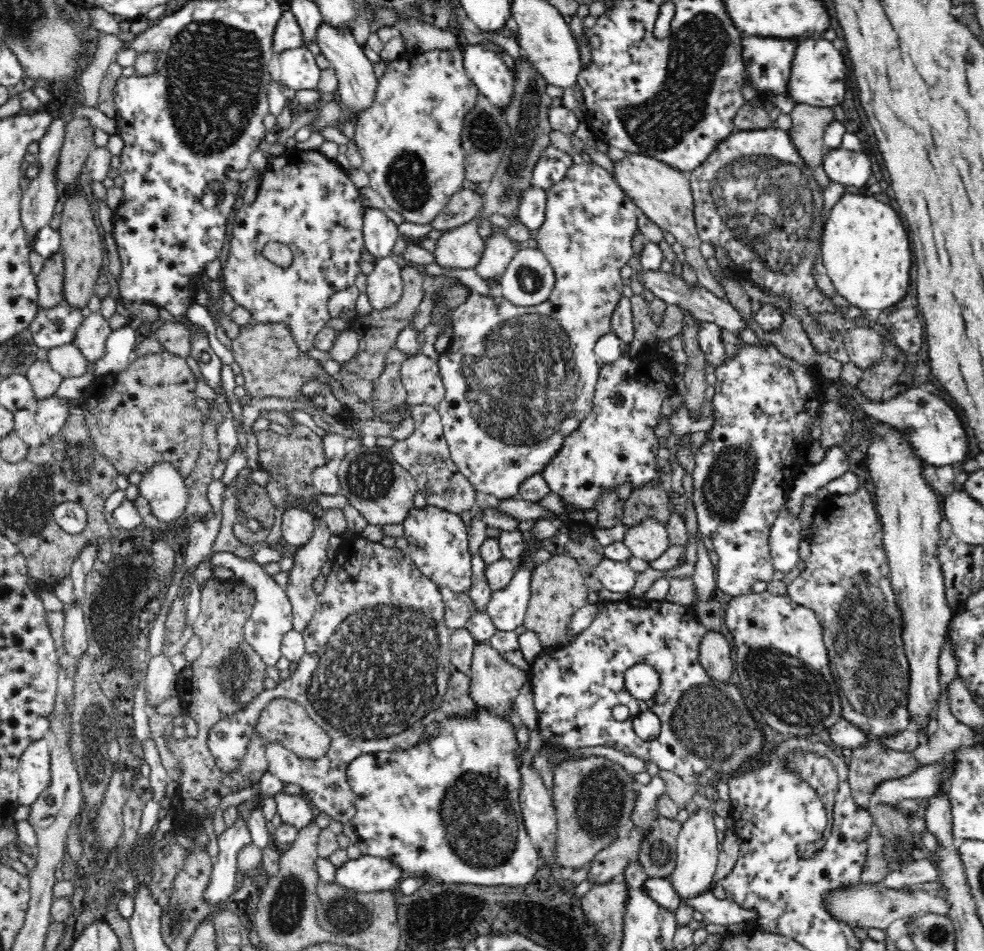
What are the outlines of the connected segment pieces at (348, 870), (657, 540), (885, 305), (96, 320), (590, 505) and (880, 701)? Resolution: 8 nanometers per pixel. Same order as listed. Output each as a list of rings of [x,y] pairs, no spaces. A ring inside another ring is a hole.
[[[362,855],[336,869],[336,883],[358,893],[390,891],[405,876],[399,864],[378,856]]]
[[[644,518],[642,522],[626,527],[626,532],[622,536],[622,544],[631,556],[648,562],[662,556],[670,547],[668,531],[655,518]]]
[[[847,190],[827,215],[820,236],[820,254],[822,265],[828,271],[828,277],[840,296],[844,297],[851,306],[862,310],[880,310],[881,312],[894,307],[906,296],[910,284],[910,240],[908,232],[902,225],[900,215],[890,207],[888,202],[877,200],[864,194],[864,191]]]
[[[87,312],[80,324],[72,344],[80,350],[86,361],[94,363],[104,356],[106,340],[113,331],[108,320],[96,312]]]
[[[626,354],[600,367],[591,415],[584,419],[572,434],[566,436],[562,448],[542,472],[551,491],[562,496],[574,508],[594,509],[596,498],[602,494],[602,490],[620,486],[624,482],[632,482],[633,488],[638,488],[650,480],[659,481],[656,457],[660,448],[658,438],[654,435],[654,428],[658,426],[662,403],[675,394],[674,372],[664,368],[662,362],[644,366],[642,370],[638,368],[640,368],[639,355],[628,357]],[[616,394],[624,396],[624,404],[617,406],[612,402],[611,398]]]
[[[863,485],[850,495],[829,495],[821,502],[809,528],[809,544],[812,554],[807,565],[790,584],[790,599],[814,611],[822,625],[822,636],[828,651],[828,667],[840,699],[840,716],[848,720],[864,735],[874,738],[889,737],[905,731],[912,723],[907,707],[910,686],[909,662],[903,646],[903,620],[892,585],[890,567],[883,544],[883,528],[875,508],[875,498]]]

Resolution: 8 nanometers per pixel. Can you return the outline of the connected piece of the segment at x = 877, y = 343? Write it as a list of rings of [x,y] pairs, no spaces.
[[[856,326],[846,330],[843,334],[843,342],[850,357],[849,361],[858,368],[866,369],[882,360],[884,346],[881,336],[870,327]]]

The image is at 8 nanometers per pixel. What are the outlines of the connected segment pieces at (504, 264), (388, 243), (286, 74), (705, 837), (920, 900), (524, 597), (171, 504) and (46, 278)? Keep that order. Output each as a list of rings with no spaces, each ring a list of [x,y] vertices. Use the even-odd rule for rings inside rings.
[[[498,231],[485,243],[487,245],[484,254],[474,270],[486,283],[498,282],[498,286],[500,286],[504,272],[517,253],[516,249],[510,243],[510,238],[505,233]]]
[[[365,207],[362,216],[362,239],[372,260],[392,255],[392,248],[400,235],[396,223],[378,208]]]
[[[306,47],[286,49],[279,54],[279,82],[292,90],[318,90],[322,70],[312,52]]]
[[[698,808],[682,824],[677,838],[676,868],[670,875],[672,887],[680,898],[692,898],[707,893],[718,864],[718,839],[712,814],[706,808]]]
[[[882,883],[878,884],[852,884],[841,887],[822,897],[824,909],[836,917],[838,921],[846,922],[852,928],[877,928],[885,930],[899,918],[908,920],[916,915],[922,915],[924,912],[932,914],[948,914],[948,903],[944,897],[937,897],[924,892],[920,888],[910,888],[895,890],[884,887]]]
[[[532,567],[517,569],[508,586],[491,594],[486,613],[496,630],[510,632],[523,624],[530,598],[530,576]]]
[[[170,463],[154,465],[148,473],[142,475],[136,487],[138,494],[148,501],[152,515],[162,524],[171,523],[183,515],[188,502],[188,489],[178,469]]]
[[[60,251],[54,252],[44,262],[44,267],[37,275],[38,305],[44,309],[54,308],[64,302],[64,257]]]

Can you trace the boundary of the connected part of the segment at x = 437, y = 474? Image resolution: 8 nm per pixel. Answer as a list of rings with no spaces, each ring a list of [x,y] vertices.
[[[416,406],[412,407],[412,418],[414,430],[410,435],[403,440],[391,441],[391,445],[387,446],[392,457],[414,477],[416,487],[424,495],[427,504],[456,514],[472,511],[476,505],[476,490],[450,458],[439,413],[432,406]]]

